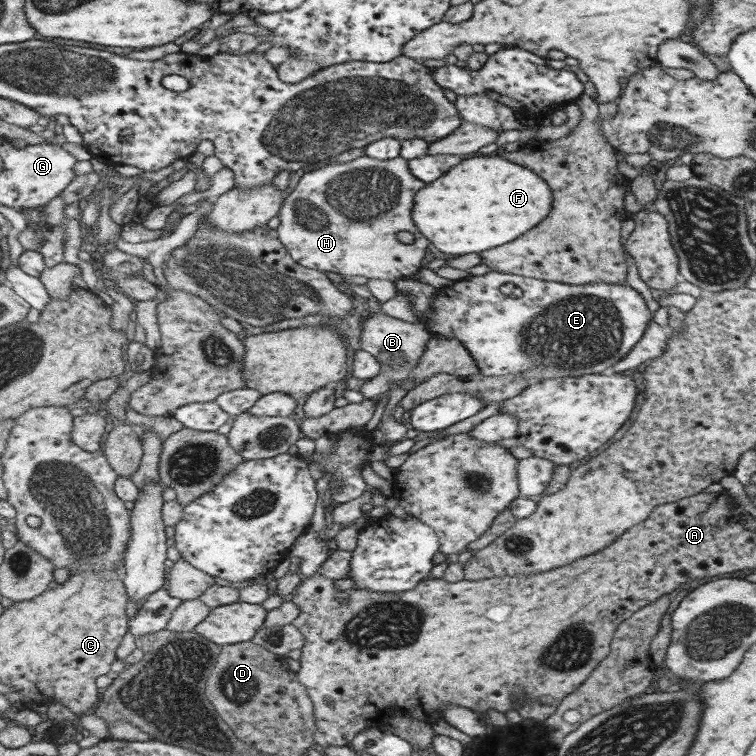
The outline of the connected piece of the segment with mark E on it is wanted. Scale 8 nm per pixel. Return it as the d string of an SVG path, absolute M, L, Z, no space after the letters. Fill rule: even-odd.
M495 271L457 280L451 286L439 289L433 307L433 318L425 320L429 330L439 338L457 337L461 340L479 363L481 374L496 378L541 368L537 372L539 380L601 373L605 366L615 364L635 346L653 312L627 284L599 282L570 285ZM509 282L522 290L520 297L511 298L501 292L501 286Z

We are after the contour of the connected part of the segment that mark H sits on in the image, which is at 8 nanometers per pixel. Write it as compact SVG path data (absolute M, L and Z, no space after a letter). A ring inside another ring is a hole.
M364 155L346 164L329 164L303 174L282 206L277 232L294 260L306 268L343 276L362 276L368 280L397 280L415 276L424 267L427 257L425 248L431 246L431 240L421 234L413 216L415 196L425 186L427 184L413 174L409 161L402 157L376 160ZM405 230L415 236L413 243L404 244L397 238L397 234Z

